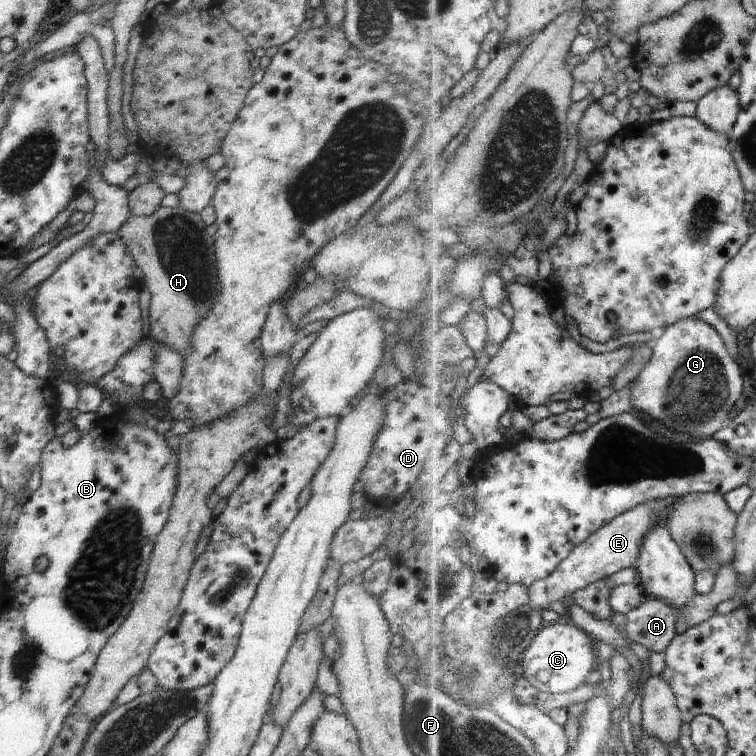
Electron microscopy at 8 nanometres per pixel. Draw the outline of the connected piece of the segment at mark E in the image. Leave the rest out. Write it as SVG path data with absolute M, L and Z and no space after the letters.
M676 501L646 502L603 526L602 530L598 530L598 533L590 536L588 541L579 545L573 554L570 554L570 557L566 558L561 566L558 566L557 573L552 574L549 578L538 580L533 585L530 604L540 611L547 610L548 604L551 602L572 601L580 590L584 590L600 580L609 579L622 569L636 568L640 550L644 547L648 534L656 528L656 523L669 522L670 514L674 510L673 504Z

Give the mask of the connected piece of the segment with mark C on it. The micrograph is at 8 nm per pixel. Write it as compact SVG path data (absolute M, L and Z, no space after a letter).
M555 622L546 624L534 638L532 646L528 648L526 659L520 665L520 670L539 691L559 694L585 686L596 668L596 662L598 658L590 634L573 622L569 624Z

